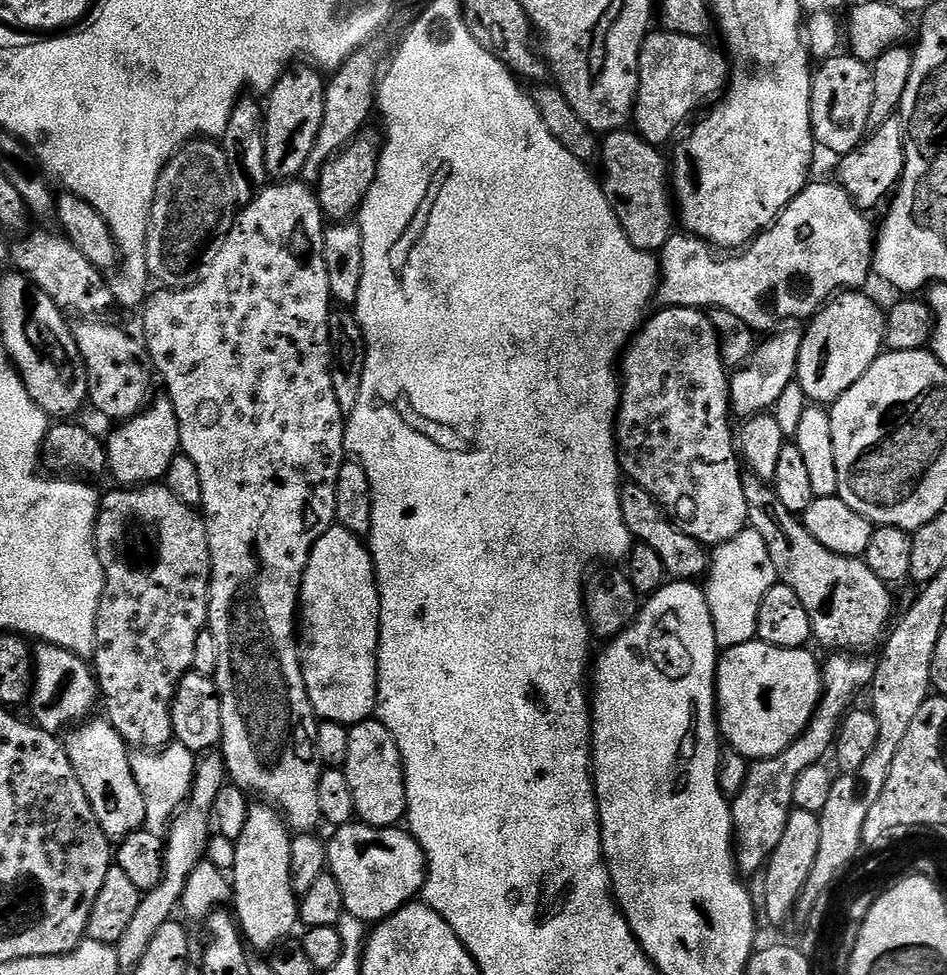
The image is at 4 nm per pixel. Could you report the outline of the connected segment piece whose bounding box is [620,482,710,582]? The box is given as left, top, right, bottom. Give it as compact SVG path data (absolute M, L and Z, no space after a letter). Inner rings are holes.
M631 482L621 483L620 497L622 498L622 518L626 518L626 526L639 543L651 546L658 554L658 558L662 558L664 571L673 581L696 582L709 571L710 556L709 553L708 556L704 553L707 552L705 545L683 532L679 523L665 512L663 506L651 494L642 490L642 486Z

